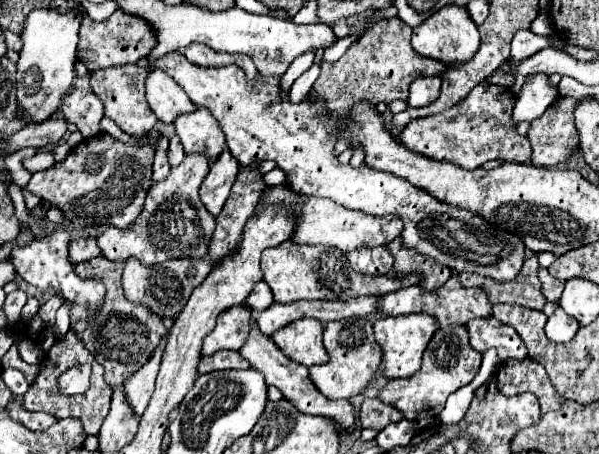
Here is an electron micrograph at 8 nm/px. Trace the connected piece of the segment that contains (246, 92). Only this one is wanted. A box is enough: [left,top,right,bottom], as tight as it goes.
[147,53,525,283]

